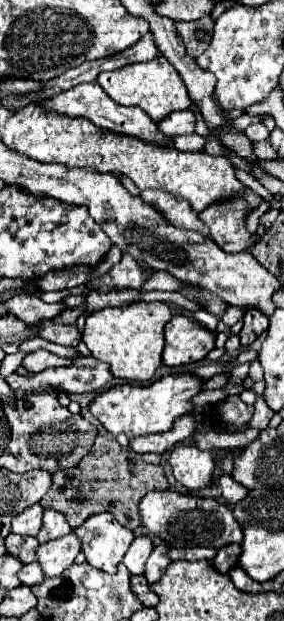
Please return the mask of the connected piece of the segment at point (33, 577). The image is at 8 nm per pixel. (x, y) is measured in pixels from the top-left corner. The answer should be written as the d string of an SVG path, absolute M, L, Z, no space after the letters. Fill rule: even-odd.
M28 563L28 565L24 565L22 569L20 569L20 573L18 573L18 577L20 577L20 581L24 583L24 585L28 585L28 587L32 587L32 585L38 585L38 583L42 583L44 581L44 573L42 573L42 567L40 567L40 563Z

